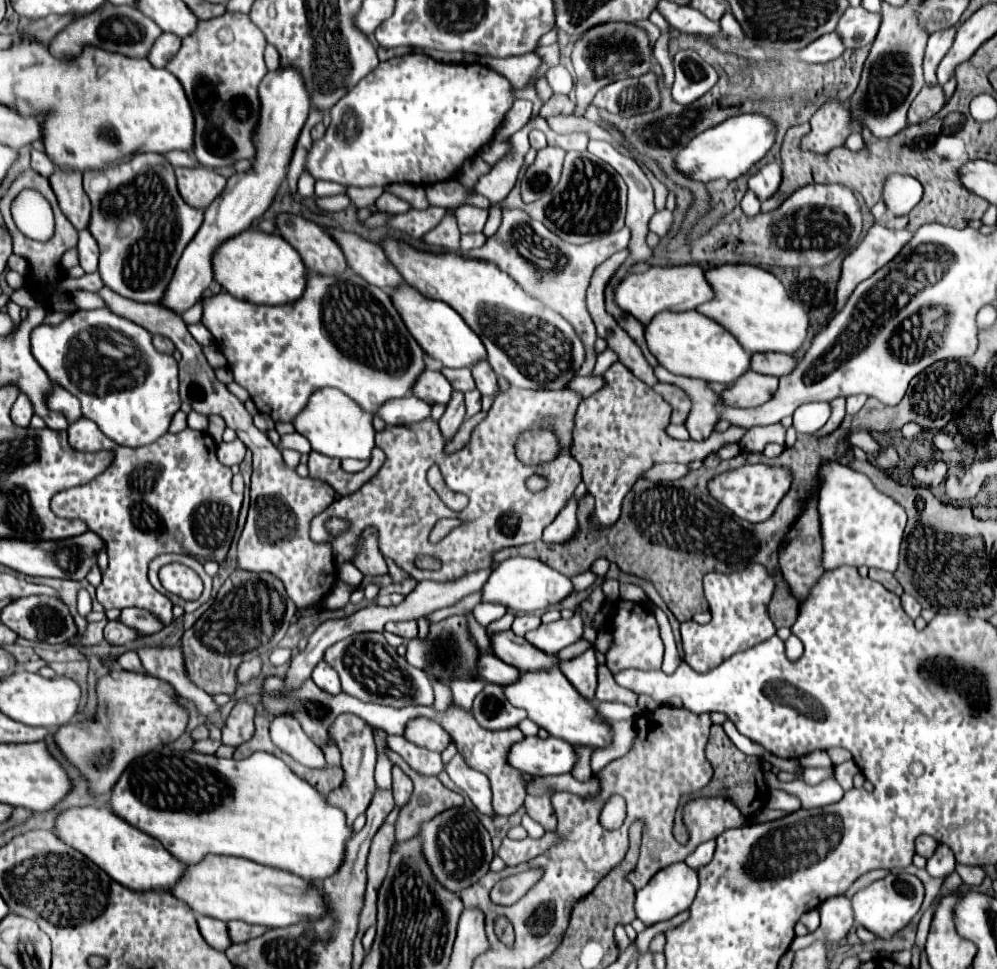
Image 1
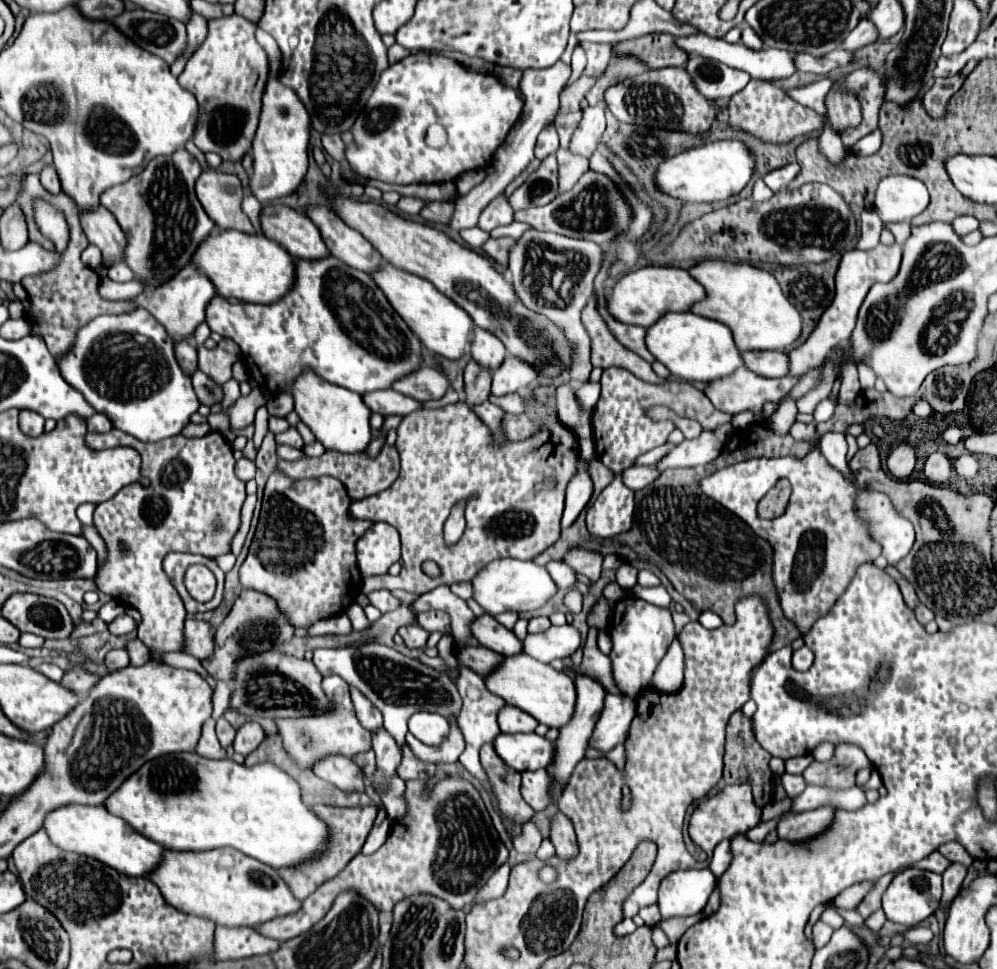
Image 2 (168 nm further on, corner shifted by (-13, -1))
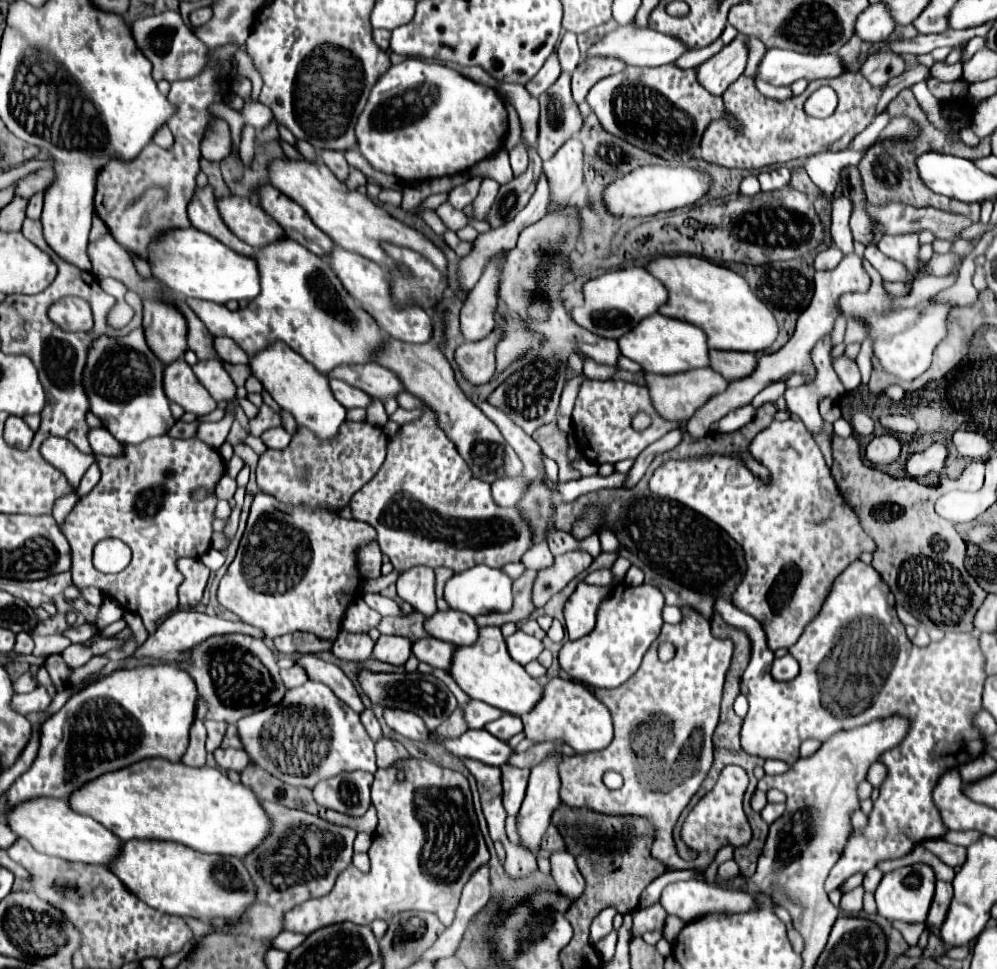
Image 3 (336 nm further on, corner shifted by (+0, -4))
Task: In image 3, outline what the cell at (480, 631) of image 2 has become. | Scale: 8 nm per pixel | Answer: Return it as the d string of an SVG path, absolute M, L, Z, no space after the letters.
M453 609L437 611L437 615L433 615L425 621L425 629L435 639L453 643L457 647L477 643L477 635L479 635L479 627L477 627L475 619L461 611L453 611Z

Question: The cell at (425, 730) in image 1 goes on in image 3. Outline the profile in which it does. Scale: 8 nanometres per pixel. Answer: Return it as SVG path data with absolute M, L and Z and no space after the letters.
M387 709L385 711L385 721L387 725L407 737L407 739L413 739L413 741L425 741L429 737L429 727L425 727L425 723L421 723L421 717L419 715L413 715L409 711L393 711L393 709Z

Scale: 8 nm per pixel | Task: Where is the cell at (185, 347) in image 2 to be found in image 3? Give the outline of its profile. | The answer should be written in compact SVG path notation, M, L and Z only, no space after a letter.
M177 359L165 367L163 387L165 395L189 413L207 415L217 407L213 397L193 375L191 365L187 365L183 359Z

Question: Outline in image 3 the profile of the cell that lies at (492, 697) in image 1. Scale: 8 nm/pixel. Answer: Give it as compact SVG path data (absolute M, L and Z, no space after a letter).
M507 713L507 715L499 717L499 719L493 721L493 723L487 723L485 729L487 729L491 735L495 735L497 739L509 741L513 735L517 735L519 731L523 731L523 721L521 721L519 717Z

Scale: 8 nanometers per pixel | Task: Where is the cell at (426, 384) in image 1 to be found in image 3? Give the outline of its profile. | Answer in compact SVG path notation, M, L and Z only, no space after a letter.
M367 363L367 365L351 365L351 367L339 367L337 371L331 373L335 379L341 379L365 393L369 393L371 397L379 399L385 405L387 415L391 415L399 403L397 403L397 395L401 391L405 391L401 379L389 371L387 367L379 365L379 363Z

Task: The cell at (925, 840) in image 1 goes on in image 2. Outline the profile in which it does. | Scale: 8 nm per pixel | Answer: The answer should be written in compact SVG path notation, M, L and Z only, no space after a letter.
M946 842L938 848L940 854L944 854L950 862L958 862L958 864L964 864L964 866L970 866L972 864L972 856L966 852L966 848L958 842Z

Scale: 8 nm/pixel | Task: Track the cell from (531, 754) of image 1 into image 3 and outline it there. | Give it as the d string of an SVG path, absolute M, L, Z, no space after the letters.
M479 729L479 731L465 731L465 735L457 737L457 739L447 739L443 741L447 753L455 755L455 757L469 757L469 759L477 759L481 763L487 765L507 765L507 761L511 759L511 755L515 753L515 749L511 749L511 745L507 741L501 741L493 735L489 735L489 731Z

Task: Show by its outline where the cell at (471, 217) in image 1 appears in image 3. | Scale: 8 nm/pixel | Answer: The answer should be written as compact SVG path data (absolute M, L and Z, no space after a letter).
M483 179L481 183L481 189L479 189L479 195L475 197L475 201L471 203L473 207L473 217L477 221L485 221L485 215L489 215L489 209L497 197L497 191L499 191L499 183L493 181L493 179Z

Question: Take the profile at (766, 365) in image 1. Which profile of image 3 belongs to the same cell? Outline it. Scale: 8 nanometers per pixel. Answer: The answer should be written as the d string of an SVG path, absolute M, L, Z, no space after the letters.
M711 351L709 357L711 357L711 369L721 373L727 381L749 377L757 367L757 357L753 353Z

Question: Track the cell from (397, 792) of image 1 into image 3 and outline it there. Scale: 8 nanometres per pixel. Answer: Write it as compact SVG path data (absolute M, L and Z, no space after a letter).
M383 737L383 739L377 741L375 751L377 751L377 767L379 767L379 769L389 769L389 767L393 767L397 761L409 759L407 749L405 749L401 743L397 743L397 741L393 741L393 739L387 739L387 737Z

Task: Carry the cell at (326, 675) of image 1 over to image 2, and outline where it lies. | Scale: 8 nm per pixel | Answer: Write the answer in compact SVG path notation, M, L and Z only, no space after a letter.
M326 676L322 680L322 690L334 706L334 710L330 712L328 718L276 718L274 720L278 726L278 734L282 736L284 750L304 770L312 768L318 760L322 760L326 756L340 754L340 756L352 758L352 756L368 752L372 748L370 732L358 722L358 718L354 714L348 684L340 676Z

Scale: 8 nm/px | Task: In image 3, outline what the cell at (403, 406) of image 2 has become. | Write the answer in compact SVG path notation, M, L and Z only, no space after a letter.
M329 379L329 385L331 385L331 391L335 395L335 399L345 407L345 409L353 409L353 407L361 407L361 409L367 409L371 405L371 397L357 389L357 387L351 387L349 383L341 381L341 379Z

